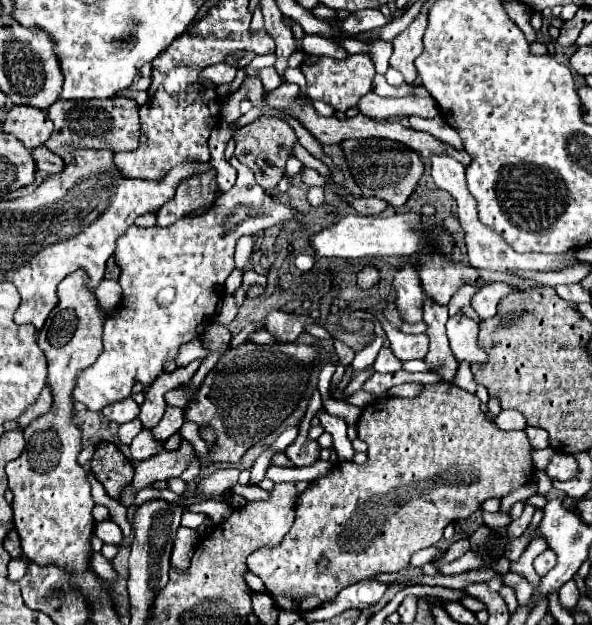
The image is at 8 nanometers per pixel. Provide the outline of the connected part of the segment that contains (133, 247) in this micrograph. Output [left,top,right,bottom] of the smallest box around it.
[73,157,295,411]

